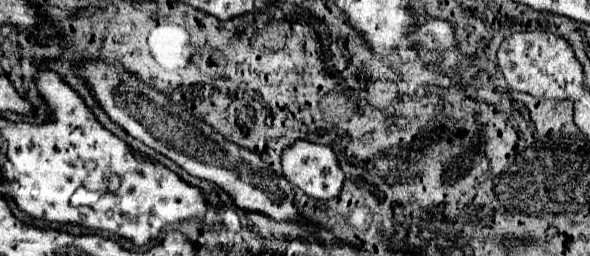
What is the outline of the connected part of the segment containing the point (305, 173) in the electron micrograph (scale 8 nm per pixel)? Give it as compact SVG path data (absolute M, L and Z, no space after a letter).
M296 141L292 147L288 147L282 153L282 169L284 169L284 177L290 183L298 185L306 195L314 199L334 199L342 191L344 173L338 165L334 151L326 145L316 145L310 141Z

